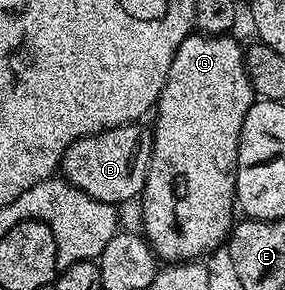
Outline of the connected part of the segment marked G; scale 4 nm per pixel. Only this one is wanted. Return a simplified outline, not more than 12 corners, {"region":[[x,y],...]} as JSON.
{"region":[[234,35],[181,42],[153,109],[145,237],[222,245],[253,102]]}

